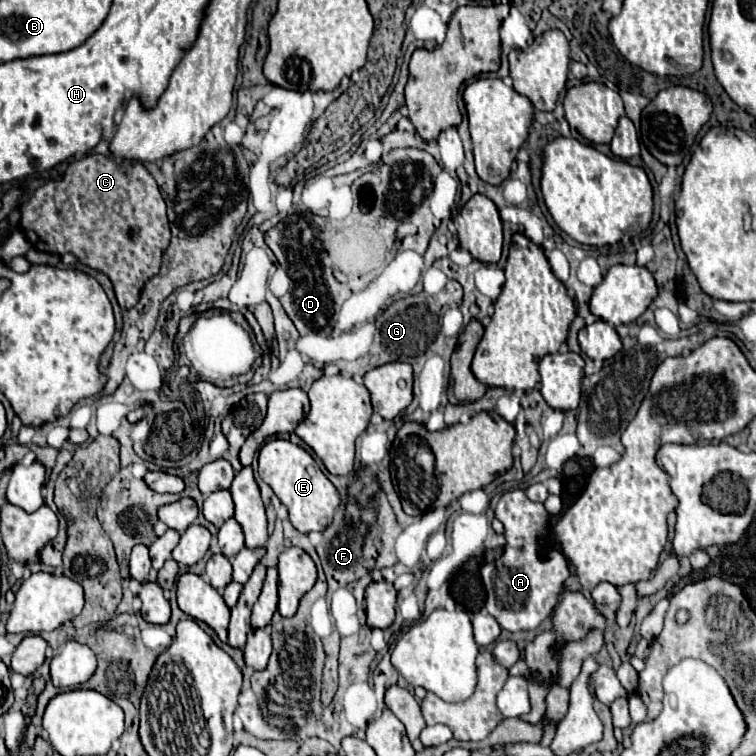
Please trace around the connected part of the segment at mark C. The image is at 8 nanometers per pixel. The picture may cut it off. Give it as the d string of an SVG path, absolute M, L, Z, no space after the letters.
M88 155L80 161L70 163L62 181L50 181L38 187L20 205L20 209L20 229L26 235L28 243L32 243L38 251L46 253L74 253L80 259L80 263L96 261L96 265L100 265L100 271L110 277L116 291L116 299L122 309L130 309L136 305L144 281L158 273L162 251L170 243L170 227L166 219L164 197L160 195L160 189L152 175L140 163L116 161L104 155Z

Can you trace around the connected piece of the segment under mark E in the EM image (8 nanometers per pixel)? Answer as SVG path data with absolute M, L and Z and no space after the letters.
M284 439L268 441L258 455L258 475L274 489L278 499L286 505L290 523L300 533L324 531L332 523L334 511L340 505L340 495L336 487L328 481L328 477L322 473L314 457L302 447Z

